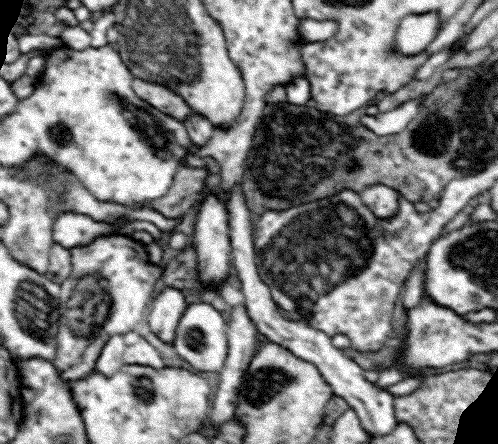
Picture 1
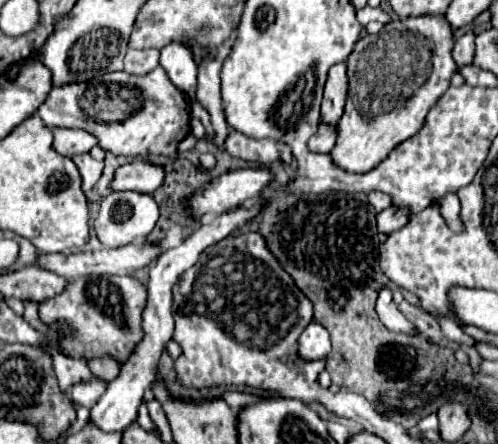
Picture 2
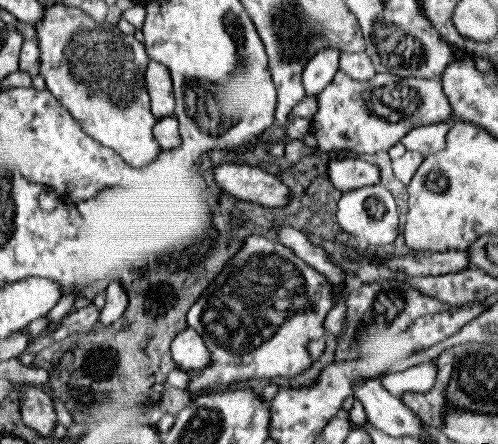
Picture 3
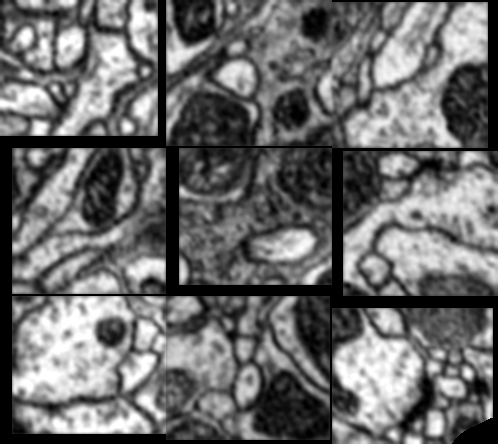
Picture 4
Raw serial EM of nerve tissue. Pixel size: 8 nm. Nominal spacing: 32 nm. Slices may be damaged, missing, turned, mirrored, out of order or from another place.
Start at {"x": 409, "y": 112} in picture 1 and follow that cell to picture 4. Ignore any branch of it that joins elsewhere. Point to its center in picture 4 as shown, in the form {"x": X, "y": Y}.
{"x": 331, "y": 100}

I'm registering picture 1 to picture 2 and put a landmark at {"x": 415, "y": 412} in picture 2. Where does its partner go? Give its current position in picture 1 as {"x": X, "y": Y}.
{"x": 486, "y": 135}

